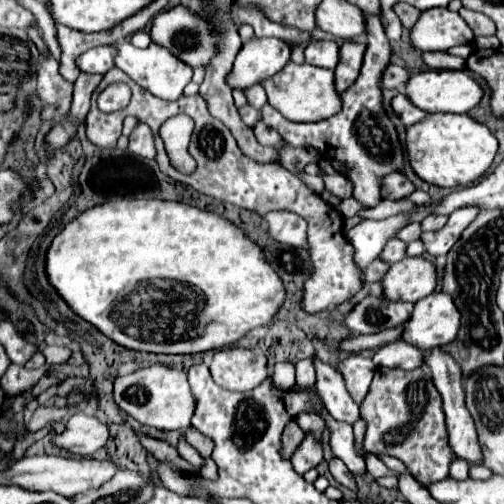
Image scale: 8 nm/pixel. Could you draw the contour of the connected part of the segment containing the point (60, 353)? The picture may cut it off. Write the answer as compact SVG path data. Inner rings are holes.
M47 346L43 350L43 356L47 358L47 364L53 364L53 362L67 362L71 358L71 350L65 348L65 346Z

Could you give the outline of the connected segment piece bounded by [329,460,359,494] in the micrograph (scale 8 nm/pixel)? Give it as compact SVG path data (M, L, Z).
M331 460L331 462L329 462L329 470L331 470L331 474L333 474L333 478L335 478L337 484L349 488L353 494L359 494L353 474L347 470L347 466L345 466L341 460Z

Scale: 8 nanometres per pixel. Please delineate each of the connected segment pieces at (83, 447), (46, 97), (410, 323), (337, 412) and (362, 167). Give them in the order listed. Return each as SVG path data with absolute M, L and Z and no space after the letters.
M75 412L67 422L65 432L61 436L55 434L55 444L73 454L91 456L105 446L109 436L107 424L103 424L99 418L85 412Z
M47 56L41 62L41 68L37 72L37 94L45 104L57 106L59 120L69 116L73 84L59 74L59 64L55 62L53 56Z
M433 292L429 296L425 296L423 300L419 300L415 304L415 310L411 314L411 318L403 324L403 332L401 338L413 346L419 346L423 352L429 352L433 348L439 348L443 344L449 344L457 332L459 332L459 310L455 308L453 300L449 294L441 294L441 292Z
M315 358L315 368L317 368L317 390L329 414L335 420L353 424L359 418L359 404L355 404L353 398L349 396L343 378L339 378L339 372L335 372L335 368L321 362L319 358Z
M365 14L365 24L367 24L367 50L363 58L363 68L359 78L351 88L339 94L341 98L341 110L333 114L327 120L311 122L311 124L297 124L287 118L283 118L273 106L265 104L261 108L261 120L275 128L291 146L311 146L315 148L321 156L333 156L341 164L347 166L349 170L349 180L355 186L353 196L365 204L367 208L373 208L381 202L379 194L379 178L387 172L397 172L403 166L403 152L401 144L397 140L397 132L389 116L381 108L381 86L379 86L379 74L383 66L387 66L389 56L391 56L391 46L385 36L383 24L379 16Z

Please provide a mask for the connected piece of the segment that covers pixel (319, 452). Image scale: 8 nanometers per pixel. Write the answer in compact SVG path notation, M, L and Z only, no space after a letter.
M305 436L303 444L297 448L297 452L291 458L295 472L303 476L307 470L315 468L321 462L323 462L323 448L319 446L319 442L315 442L315 438Z

